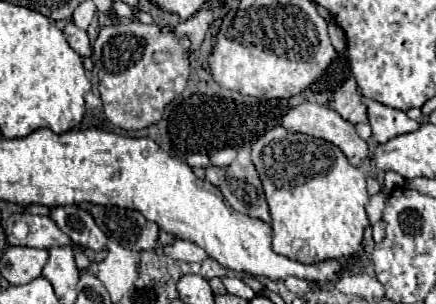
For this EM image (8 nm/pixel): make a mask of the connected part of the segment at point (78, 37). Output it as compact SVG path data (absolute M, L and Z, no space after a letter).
M67 22L65 26L65 36L67 36L67 42L69 46L83 58L83 56L91 56L91 44L89 44L89 36L85 30L77 28L73 22Z

